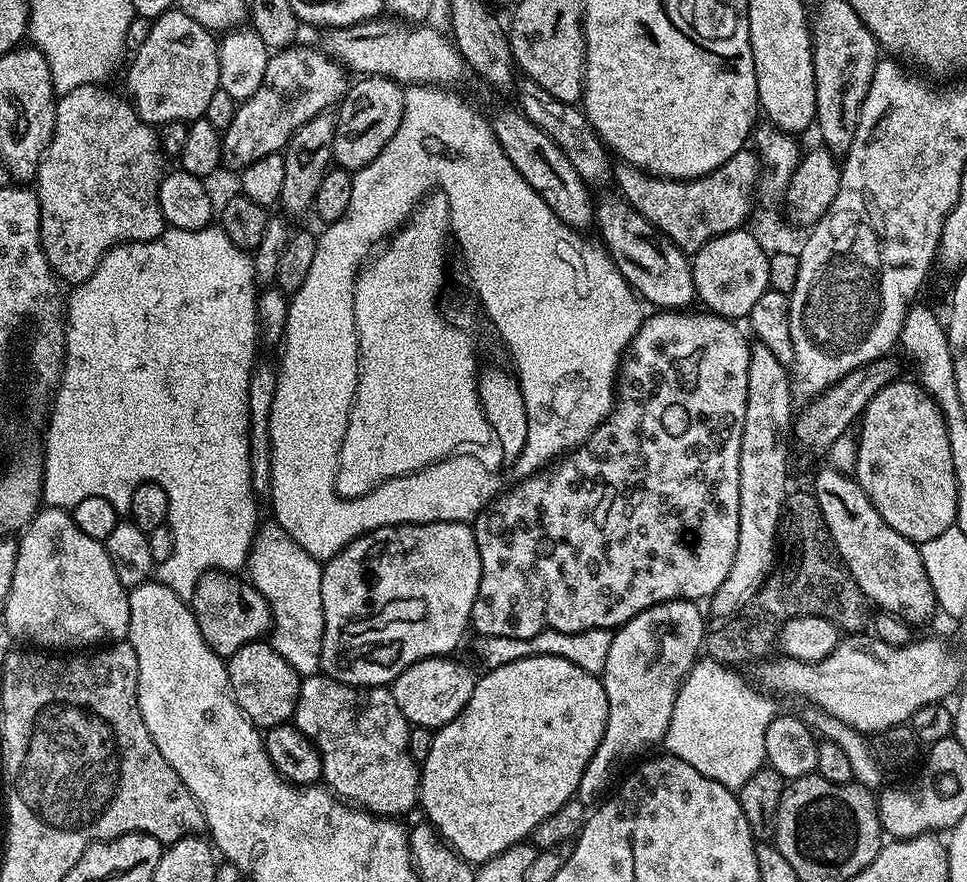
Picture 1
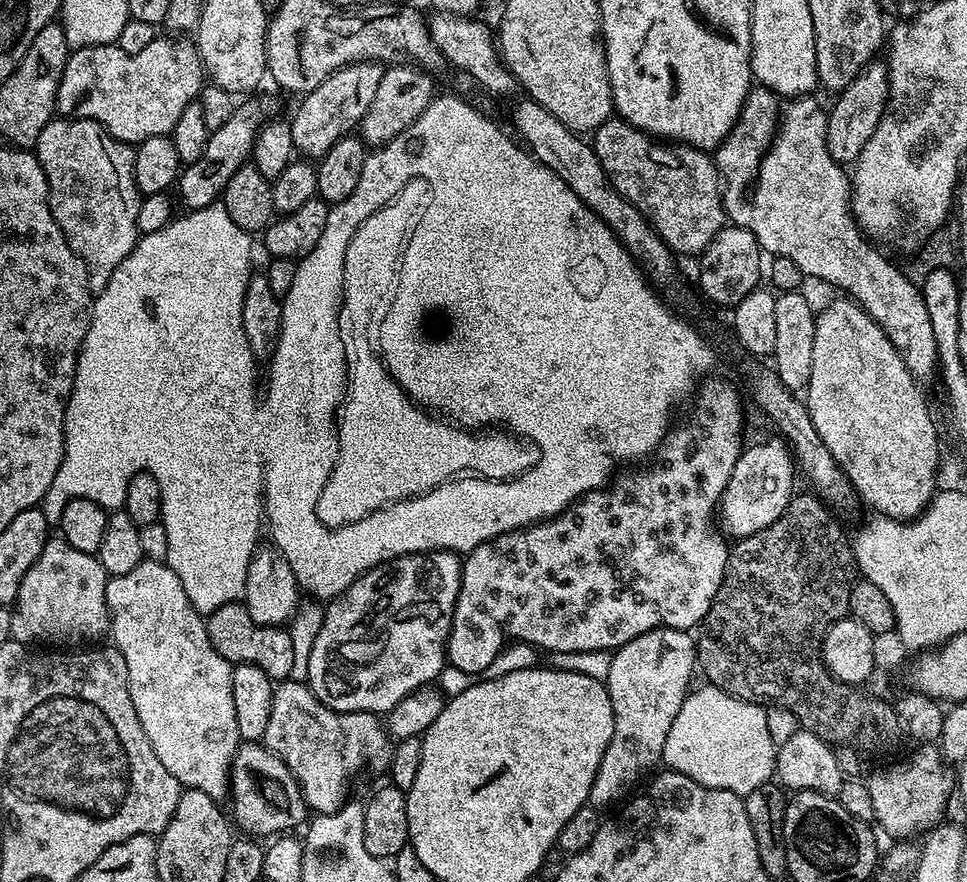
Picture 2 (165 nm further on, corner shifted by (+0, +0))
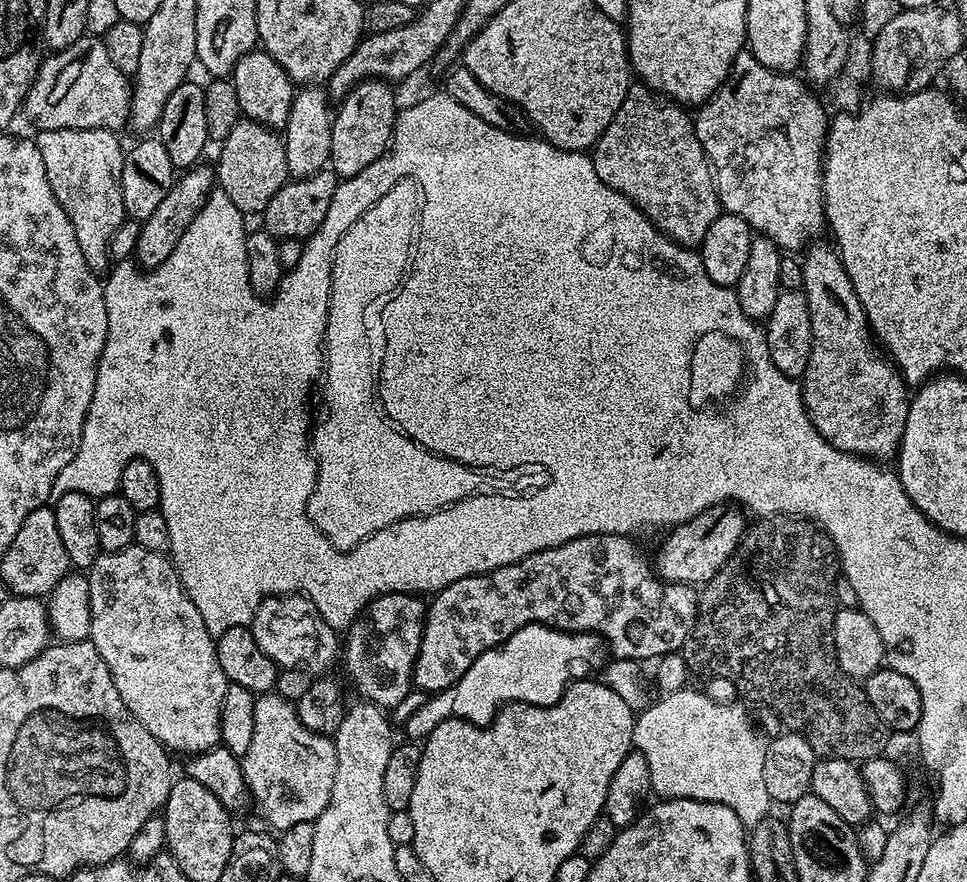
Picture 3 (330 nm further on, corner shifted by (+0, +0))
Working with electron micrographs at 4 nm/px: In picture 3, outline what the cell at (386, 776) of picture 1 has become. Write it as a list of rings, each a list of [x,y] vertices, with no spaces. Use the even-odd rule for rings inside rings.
[[[275,690],[265,692],[257,695],[254,702],[254,734],[242,767],[251,803],[256,803],[269,829],[283,830],[298,826],[298,822],[314,822],[326,810],[330,790],[334,790],[336,742],[332,736],[306,730],[293,701]]]

